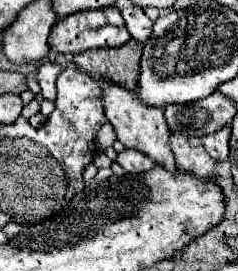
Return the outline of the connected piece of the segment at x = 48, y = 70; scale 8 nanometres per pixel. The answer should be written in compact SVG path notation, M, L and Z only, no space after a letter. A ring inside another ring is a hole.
M41 63L37 79L39 79L39 87L41 87L41 93L43 93L45 99L55 101L55 95L57 95L55 81L57 81L59 73L61 73L61 65L57 65L57 63Z

